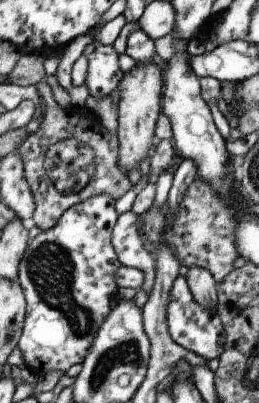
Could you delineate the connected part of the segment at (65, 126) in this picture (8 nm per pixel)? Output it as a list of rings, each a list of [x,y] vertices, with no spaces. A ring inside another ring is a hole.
[[[45,79],[37,82],[37,93],[42,107],[41,121],[35,132],[30,134],[16,149],[23,164],[23,179],[32,193],[35,209],[29,224],[34,224],[39,231],[51,229],[61,214],[91,196],[105,194],[114,200],[123,196],[131,187],[125,173],[118,167],[118,139],[115,133],[109,133],[97,120],[91,109],[86,107],[61,108],[53,100],[51,90]]]

